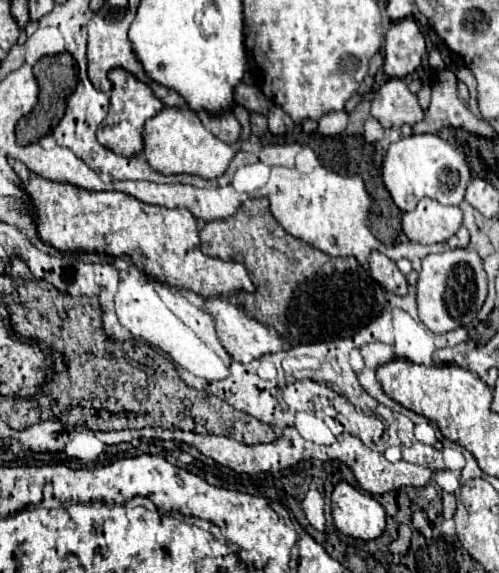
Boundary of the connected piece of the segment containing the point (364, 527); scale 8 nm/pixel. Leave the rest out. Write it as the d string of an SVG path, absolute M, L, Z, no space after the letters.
M338 481L332 491L332 517L340 533L364 541L380 537L386 527L384 507L346 481Z

